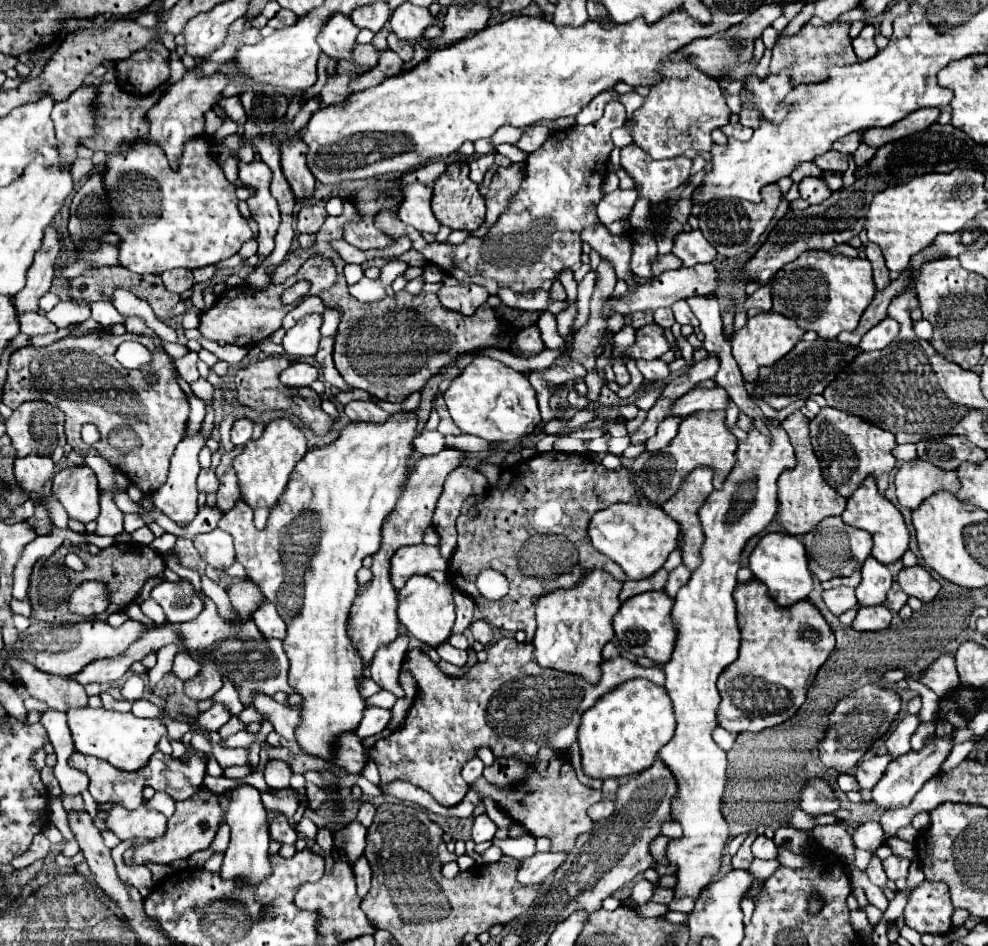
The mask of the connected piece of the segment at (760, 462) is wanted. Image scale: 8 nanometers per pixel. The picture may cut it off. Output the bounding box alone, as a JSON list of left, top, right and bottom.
[658,427,794,899]

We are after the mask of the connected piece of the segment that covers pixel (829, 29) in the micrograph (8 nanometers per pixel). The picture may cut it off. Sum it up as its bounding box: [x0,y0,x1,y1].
[770,17,858,85]

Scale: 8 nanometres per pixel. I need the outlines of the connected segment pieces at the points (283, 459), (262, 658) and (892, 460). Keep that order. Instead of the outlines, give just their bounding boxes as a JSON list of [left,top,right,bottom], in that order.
[[234,419,308,529],[70,555,294,705],[810,407,896,497]]

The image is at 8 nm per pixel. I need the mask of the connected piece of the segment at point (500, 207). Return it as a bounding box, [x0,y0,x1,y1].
[486,163,526,227]

